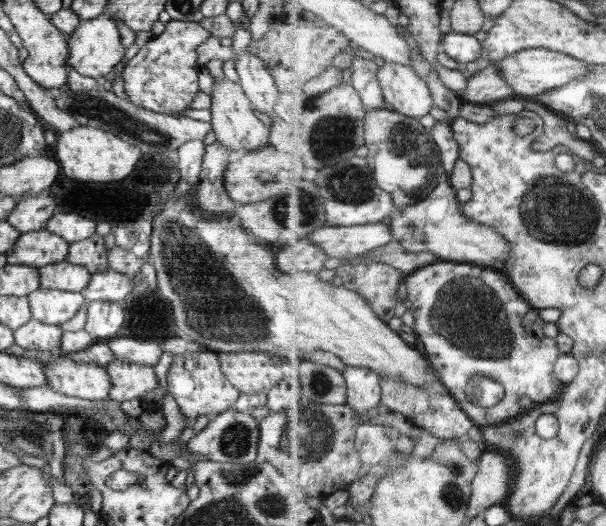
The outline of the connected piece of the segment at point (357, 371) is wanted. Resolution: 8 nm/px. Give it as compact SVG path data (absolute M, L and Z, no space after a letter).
M348 364L344 375L350 386L350 402L357 412L375 408L384 402L383 376L371 367Z

